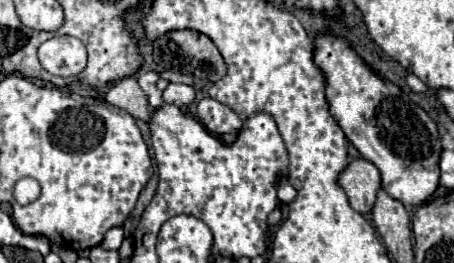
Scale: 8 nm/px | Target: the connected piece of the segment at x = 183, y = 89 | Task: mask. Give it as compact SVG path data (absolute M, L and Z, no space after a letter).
M170 84L164 90L164 102L174 104L174 106L188 106L196 98L196 92L188 84Z

